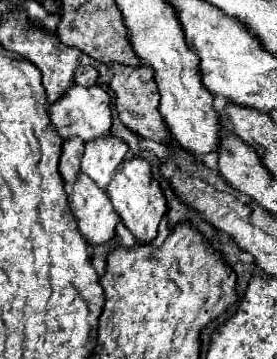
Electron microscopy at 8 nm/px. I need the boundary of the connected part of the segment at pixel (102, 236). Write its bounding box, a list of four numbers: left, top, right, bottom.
[69,174,121,244]

